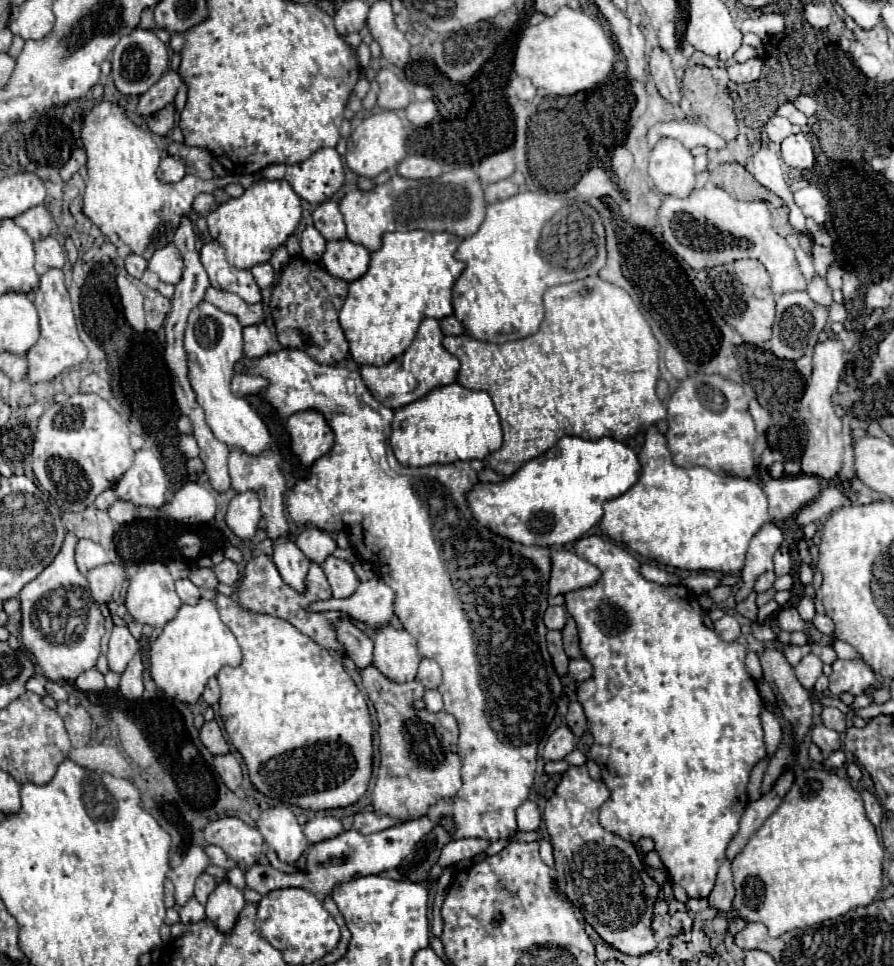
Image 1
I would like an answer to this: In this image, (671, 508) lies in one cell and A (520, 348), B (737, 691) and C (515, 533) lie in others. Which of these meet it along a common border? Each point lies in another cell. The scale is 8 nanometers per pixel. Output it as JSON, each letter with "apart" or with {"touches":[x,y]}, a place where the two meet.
{"A":{"touches":[644,435]},"B":{"touches":[618,543]},"C":{"touches":[622,492]}}

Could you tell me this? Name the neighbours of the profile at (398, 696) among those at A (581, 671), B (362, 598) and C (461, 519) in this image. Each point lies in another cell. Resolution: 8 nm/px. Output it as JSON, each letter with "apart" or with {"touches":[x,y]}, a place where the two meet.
{"A":"apart","B":"apart","C":{"touches":[459,760]}}

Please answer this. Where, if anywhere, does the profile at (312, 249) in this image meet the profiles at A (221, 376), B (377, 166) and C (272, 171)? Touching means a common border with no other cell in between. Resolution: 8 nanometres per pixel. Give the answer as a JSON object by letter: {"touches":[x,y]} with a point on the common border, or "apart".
{"A":"apart","B":"apart","C":"apart"}

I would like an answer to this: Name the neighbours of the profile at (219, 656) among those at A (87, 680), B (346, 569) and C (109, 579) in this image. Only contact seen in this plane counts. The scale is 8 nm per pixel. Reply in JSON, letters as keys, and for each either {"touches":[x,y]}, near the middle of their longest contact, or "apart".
{"A":"apart","B":"apart","C":"apart"}

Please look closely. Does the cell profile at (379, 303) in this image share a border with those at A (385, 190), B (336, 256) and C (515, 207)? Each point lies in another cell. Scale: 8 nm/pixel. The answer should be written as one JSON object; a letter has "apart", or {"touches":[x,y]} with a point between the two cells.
{"A":{"touches":[414,230]},"B":{"touches":[364,272]},"C":{"touches":[458,276]}}

